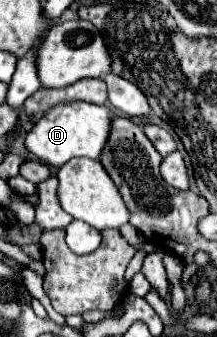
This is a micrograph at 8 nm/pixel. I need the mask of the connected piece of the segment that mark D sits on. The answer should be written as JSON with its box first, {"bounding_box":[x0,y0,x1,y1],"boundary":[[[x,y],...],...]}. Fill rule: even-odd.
{"bounding_box":[25,102,111,166],"boundary":[[[61,102],[47,110],[47,114],[27,132],[25,148],[29,154],[39,158],[47,166],[63,166],[69,158],[87,156],[99,158],[103,142],[107,142],[107,130],[111,126],[111,110],[107,106],[97,106],[89,102]]]}

